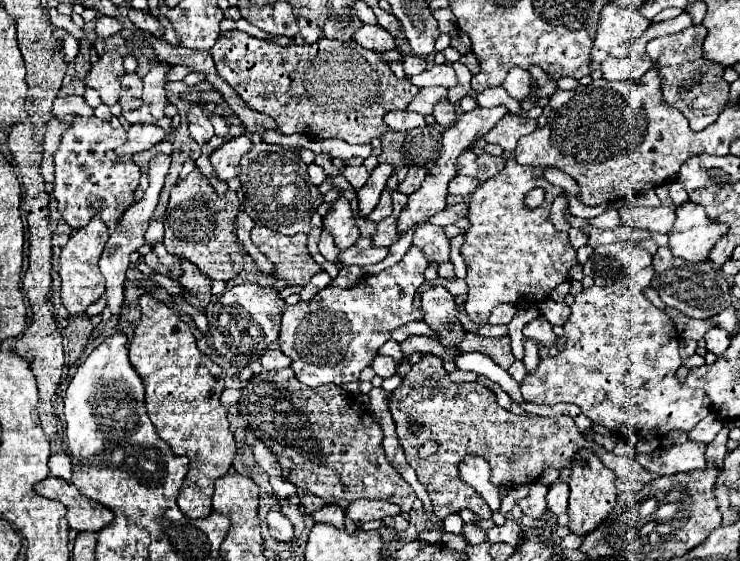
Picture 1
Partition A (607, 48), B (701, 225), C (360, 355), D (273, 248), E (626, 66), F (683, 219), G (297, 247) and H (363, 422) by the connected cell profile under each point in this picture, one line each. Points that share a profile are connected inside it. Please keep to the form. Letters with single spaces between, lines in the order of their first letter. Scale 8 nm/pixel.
A
B F
C
D G
E
H

